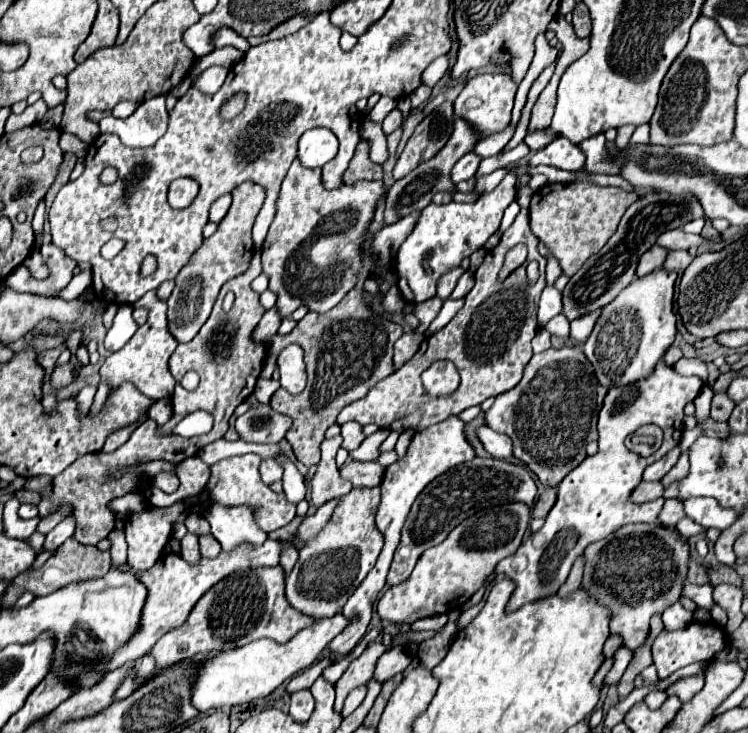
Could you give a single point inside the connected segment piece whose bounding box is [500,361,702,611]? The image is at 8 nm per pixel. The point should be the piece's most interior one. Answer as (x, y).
(593, 501)

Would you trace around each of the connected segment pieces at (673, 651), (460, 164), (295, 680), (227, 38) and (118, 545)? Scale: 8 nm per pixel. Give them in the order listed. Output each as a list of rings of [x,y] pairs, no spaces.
[[[692,621],[684,629],[676,629],[676,631],[662,629],[658,633],[658,637],[652,641],[652,659],[654,659],[654,665],[658,669],[658,677],[666,679],[674,671],[678,671],[680,667],[686,667],[690,663],[714,661],[714,657],[730,645],[728,642],[726,631],[720,625],[716,625],[714,621],[706,621],[706,623]]]
[[[468,153],[464,155],[460,161],[456,161],[454,169],[452,169],[452,183],[460,183],[466,179],[472,179],[480,167],[482,157],[476,153]]]
[[[324,657],[324,659],[316,661],[314,665],[310,665],[308,669],[304,669],[302,673],[294,675],[294,677],[292,677],[292,681],[288,683],[288,693],[300,691],[300,689],[310,689],[310,687],[314,685],[314,681],[322,675],[322,671],[324,671],[328,665],[332,665],[332,659]]]
[[[222,29],[220,33],[216,33],[216,37],[214,37],[214,45],[216,45],[216,47],[232,45],[232,47],[240,49],[242,53],[246,53],[246,51],[250,49],[250,43],[248,43],[244,37],[240,37],[238,33],[232,33],[230,29]]]
[[[114,529],[108,539],[112,541],[112,547],[110,547],[110,554],[112,557],[112,569],[117,569],[122,563],[127,562],[127,543],[124,535],[124,531],[118,531]]]

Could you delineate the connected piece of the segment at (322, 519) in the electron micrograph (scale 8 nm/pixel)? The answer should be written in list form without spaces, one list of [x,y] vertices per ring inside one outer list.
[[[336,499],[328,501],[322,507],[318,507],[316,515],[308,515],[304,519],[304,523],[300,525],[300,541],[306,541],[308,537],[314,537],[328,523],[328,517],[332,517],[332,509],[334,507],[336,507]]]

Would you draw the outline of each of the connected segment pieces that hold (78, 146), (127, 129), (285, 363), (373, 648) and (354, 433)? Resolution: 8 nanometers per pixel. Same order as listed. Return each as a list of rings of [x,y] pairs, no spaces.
[[[62,133],[60,135],[60,149],[66,153],[66,151],[72,151],[72,153],[76,153],[78,157],[84,157],[86,155],[86,151],[88,151],[88,143],[84,143],[84,141],[80,141],[76,135],[72,135],[72,133]]]
[[[152,97],[136,109],[128,119],[116,119],[112,115],[104,117],[100,133],[116,133],[128,147],[150,147],[154,145],[168,127],[168,111],[164,105],[166,97]]]
[[[288,345],[278,355],[278,369],[280,369],[280,385],[298,395],[306,387],[306,365],[304,365],[304,351],[298,345]]]
[[[374,641],[364,649],[364,653],[356,661],[350,663],[350,667],[344,671],[344,675],[336,683],[336,703],[334,703],[336,713],[342,711],[344,699],[352,689],[356,689],[360,685],[366,685],[372,679],[376,663],[378,663],[380,655],[384,655],[386,651],[388,651],[388,647],[384,643]]]
[[[354,421],[346,423],[346,425],[342,427],[342,439],[344,439],[344,441],[342,441],[342,449],[346,449],[346,451],[358,449],[360,443],[364,441],[362,425],[360,425],[360,423],[354,423]]]

